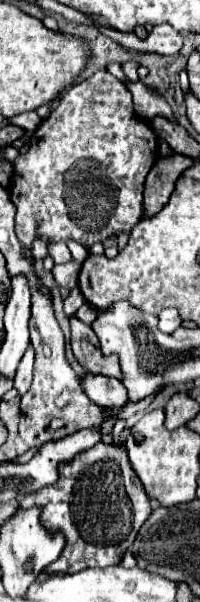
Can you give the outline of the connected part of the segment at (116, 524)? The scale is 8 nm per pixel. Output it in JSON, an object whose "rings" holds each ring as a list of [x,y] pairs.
{"rings":[[[98,443],[86,453],[80,453],[70,465],[62,465],[62,479],[58,479],[58,485],[30,493],[20,503],[20,507],[30,505],[42,507],[42,523],[48,529],[60,529],[66,535],[62,557],[46,567],[50,575],[118,565],[150,515],[150,499],[128,461],[126,447],[116,447],[112,443]]]}

